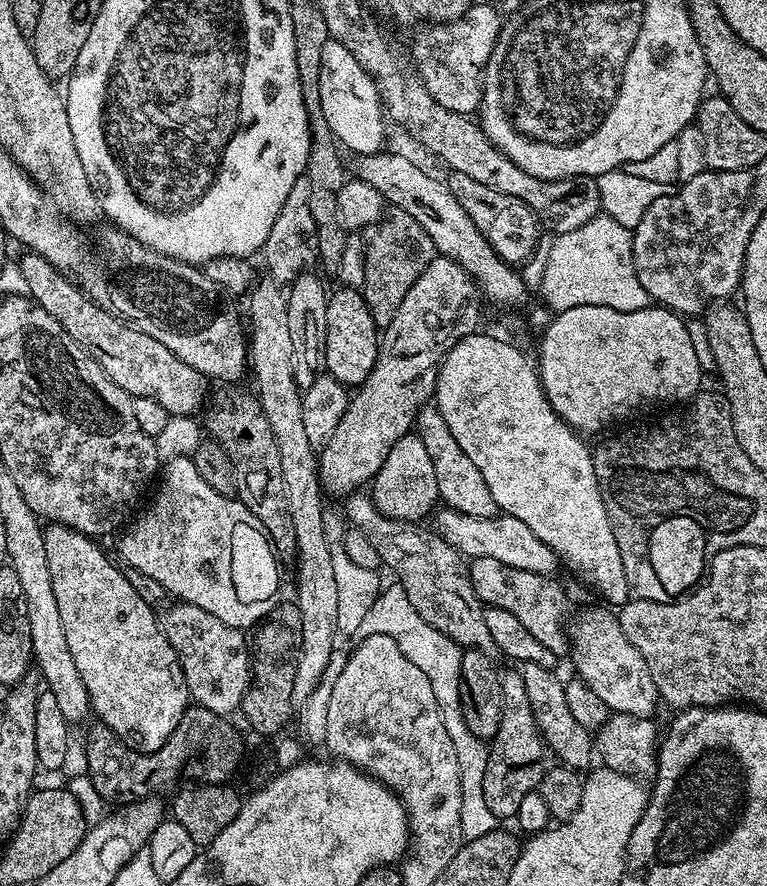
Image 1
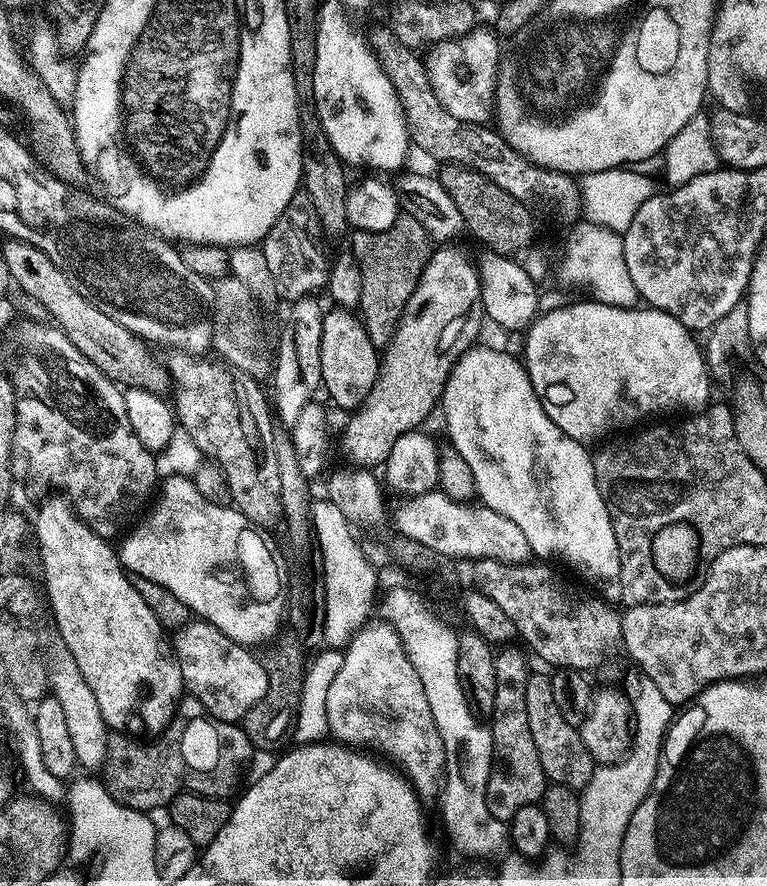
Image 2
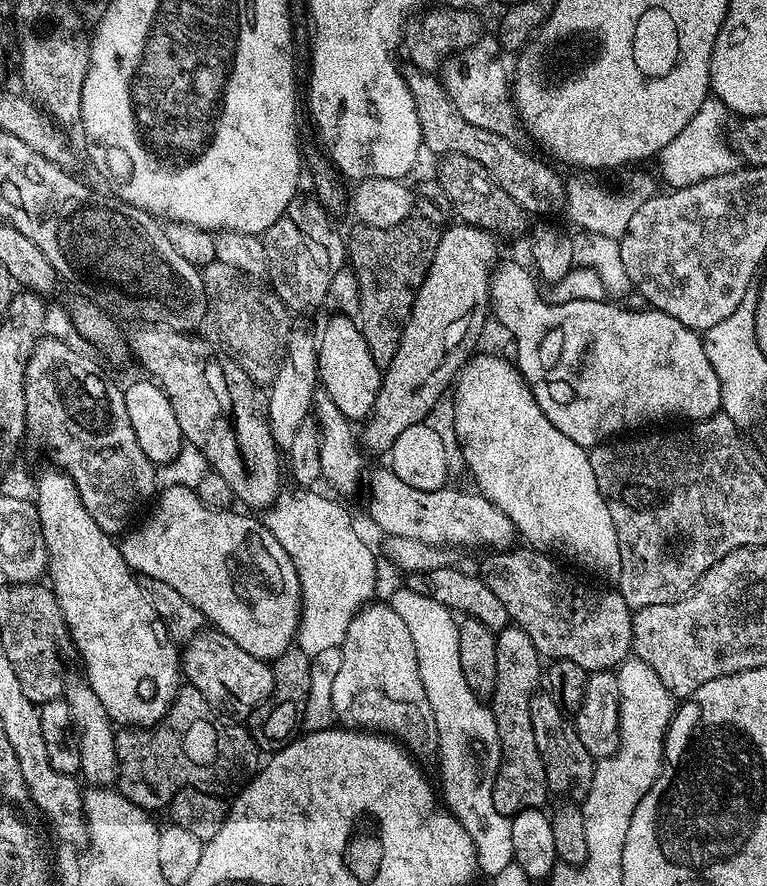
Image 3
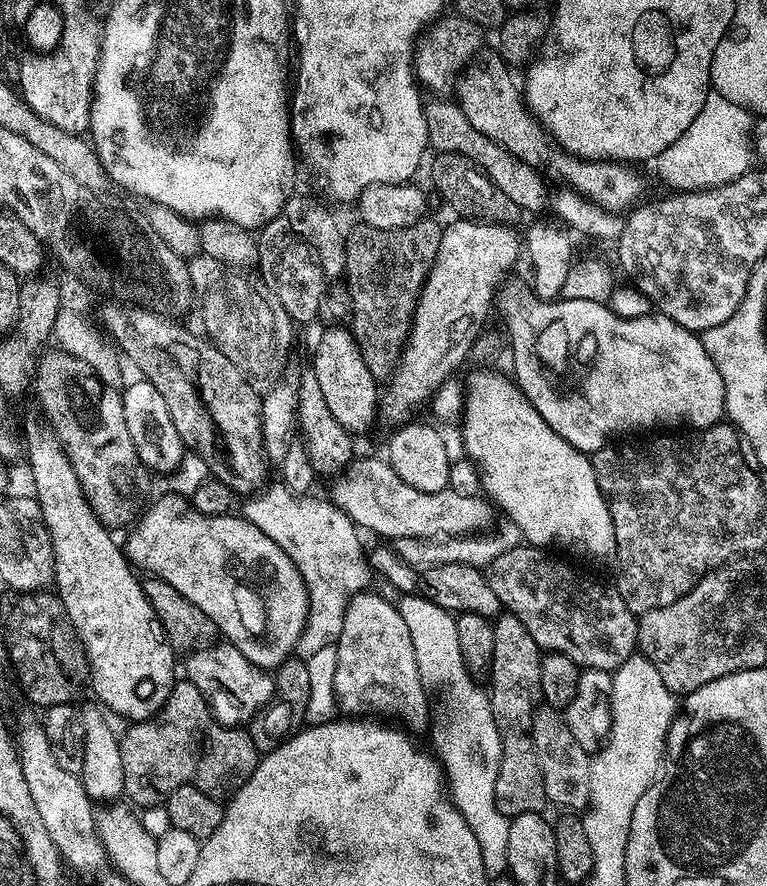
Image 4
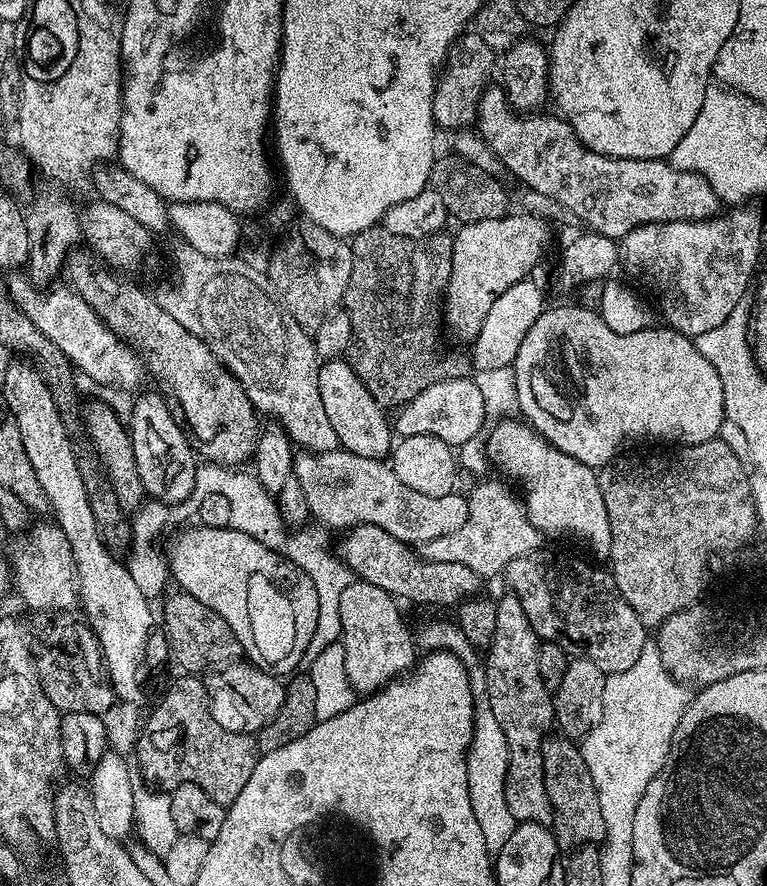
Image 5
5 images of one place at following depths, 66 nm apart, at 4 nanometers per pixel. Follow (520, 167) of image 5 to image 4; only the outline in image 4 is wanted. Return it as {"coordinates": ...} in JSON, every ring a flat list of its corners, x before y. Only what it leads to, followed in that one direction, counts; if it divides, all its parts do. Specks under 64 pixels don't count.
{"coordinates":[[493,58,489,62,488,68,476,68,472,73,469,71,463,77,458,86,458,93,460,92,458,105,466,114,470,126,474,126,474,130,478,130,478,134,486,134,486,138,498,142,498,146,505,148,511,156,521,160,526,166,535,168,541,174,546,174,549,181,557,180,560,183,558,185,576,192,589,205,599,209,601,213,627,213,639,201,636,199,644,192,644,180,632,169,635,167,629,166,624,162,613,162,610,160,585,160,583,156,576,156,572,152,567,152,563,145,553,139,547,129,544,128,544,125,532,115,521,89,518,87,518,84,515,84,508,77,507,71,509,72,509,69,503,60]]}

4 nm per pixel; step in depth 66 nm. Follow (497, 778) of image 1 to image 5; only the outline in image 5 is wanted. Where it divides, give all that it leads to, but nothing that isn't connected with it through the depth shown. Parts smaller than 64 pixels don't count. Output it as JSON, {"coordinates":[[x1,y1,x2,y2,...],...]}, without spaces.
{"coordinates":[[505,594,496,600,498,623,494,638,488,644,488,661,482,667,488,678,487,698,502,734,508,739,508,785,506,806,518,822,551,825,554,820,550,794,546,792,546,778,542,764,542,745,554,726,554,696,543,681,538,668,541,639,516,596]]}

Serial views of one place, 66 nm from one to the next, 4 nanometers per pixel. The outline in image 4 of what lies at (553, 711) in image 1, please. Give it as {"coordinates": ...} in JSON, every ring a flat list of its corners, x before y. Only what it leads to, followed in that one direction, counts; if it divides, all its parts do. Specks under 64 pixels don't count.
{"coordinates":[[552,706,537,707,532,720,532,741,538,754,542,770,542,782,546,786,549,805,564,808,565,813,580,814,591,805,590,798,590,762,589,752,578,746,563,715]]}

